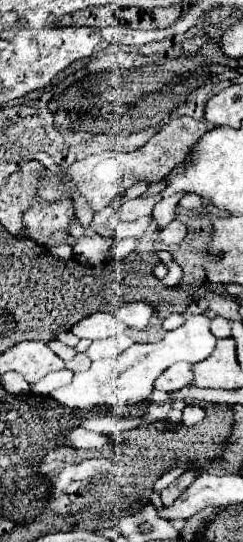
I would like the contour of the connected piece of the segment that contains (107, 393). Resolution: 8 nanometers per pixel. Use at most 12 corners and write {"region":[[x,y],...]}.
{"region":[[206,313],[158,343],[136,343],[78,373],[58,403],[124,407],[150,399],[178,361],[216,345]]}

